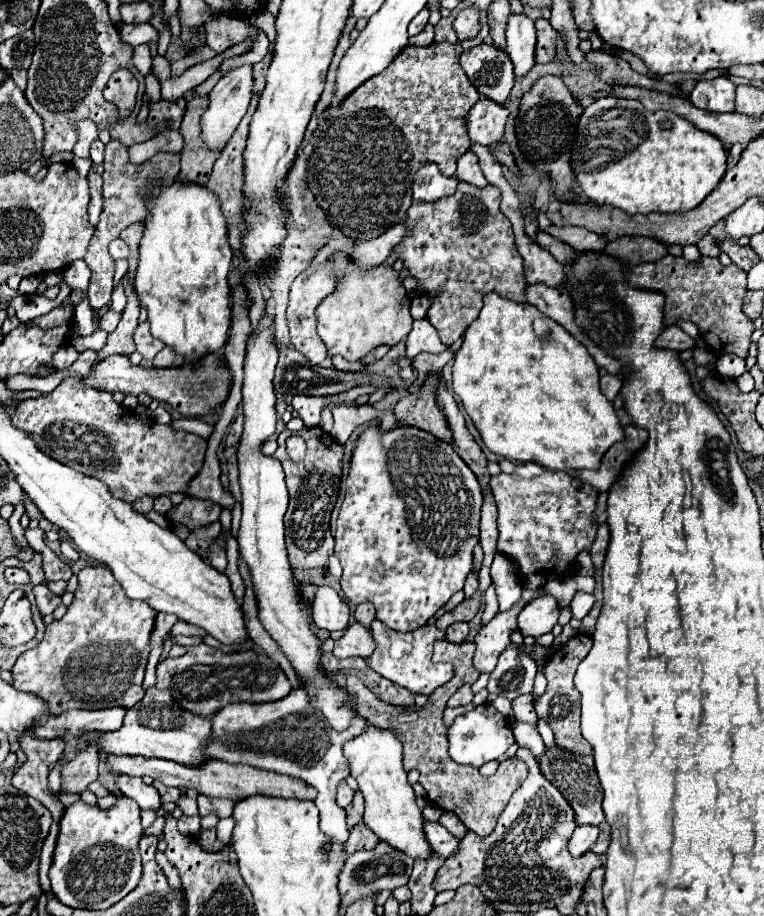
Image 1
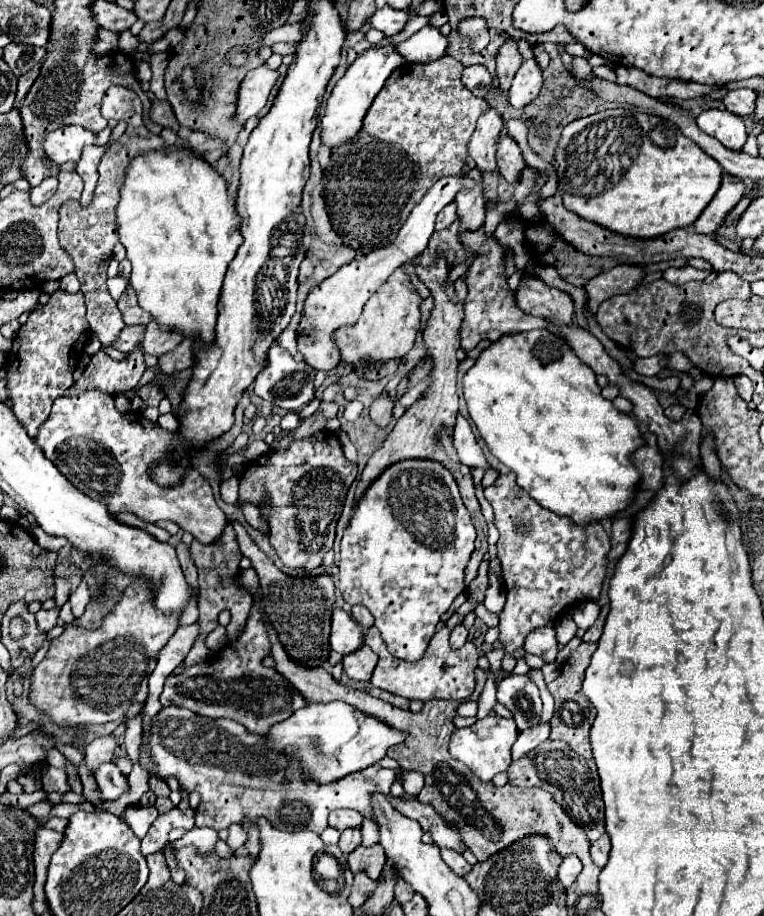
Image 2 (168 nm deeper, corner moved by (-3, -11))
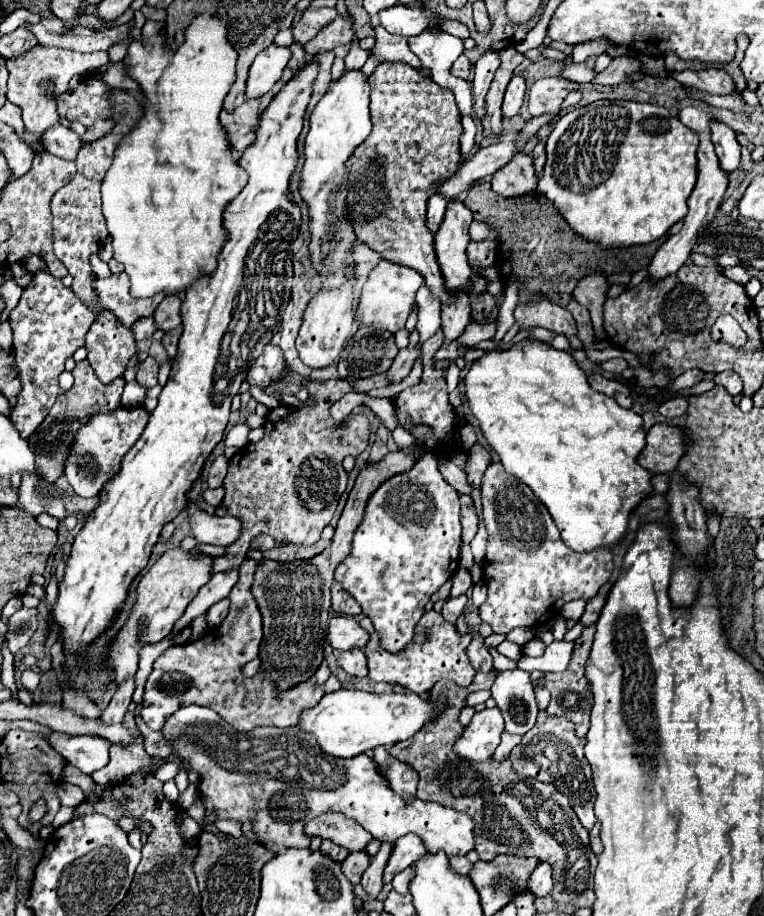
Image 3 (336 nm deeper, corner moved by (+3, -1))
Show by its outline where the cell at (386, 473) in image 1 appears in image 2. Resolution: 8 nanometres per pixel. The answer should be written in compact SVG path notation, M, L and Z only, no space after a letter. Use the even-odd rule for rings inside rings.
M402 461L388 467L358 503L342 537L338 589L346 603L364 605L374 615L390 655L404 661L422 659L428 641L436 633L440 615L448 611L456 595L464 591L464 569L474 551L476 529L462 503L458 485L446 467L434 461Z

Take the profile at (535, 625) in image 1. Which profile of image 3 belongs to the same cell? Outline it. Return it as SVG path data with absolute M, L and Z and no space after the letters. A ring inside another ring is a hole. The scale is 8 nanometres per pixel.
M534 637L534 639L530 639L524 647L522 647L522 651L526 653L526 655L530 655L530 657L540 657L542 653L544 653L544 643L542 643L542 639L538 639L538 637Z

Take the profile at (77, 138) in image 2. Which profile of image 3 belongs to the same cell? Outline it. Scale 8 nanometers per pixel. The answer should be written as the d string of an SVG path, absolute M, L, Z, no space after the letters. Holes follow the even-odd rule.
M36 45L28 53L8 59L8 91L6 97L16 103L22 109L22 119L24 119L24 129L36 137L44 137L44 129L50 129L52 125L60 123L60 115L56 113L54 99L68 89L68 81L74 75L84 75L88 71L96 71L108 63L108 53L106 51L94 51L94 53L78 53L78 51L68 51L68 49L54 49L54 47L40 47ZM42 79L52 79L56 83L56 89L52 93L42 93L38 83Z

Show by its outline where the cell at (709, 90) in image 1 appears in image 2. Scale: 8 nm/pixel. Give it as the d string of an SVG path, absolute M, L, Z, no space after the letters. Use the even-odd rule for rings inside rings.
M708 109L696 119L696 123L704 133L718 139L724 147L732 151L742 151L748 135L746 125L738 115L730 111L726 113L726 109Z

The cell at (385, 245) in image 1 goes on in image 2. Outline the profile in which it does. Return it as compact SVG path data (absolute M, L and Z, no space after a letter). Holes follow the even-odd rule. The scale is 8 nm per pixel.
M464 175L438 179L426 191L422 201L412 209L410 217L406 219L406 223L398 231L396 239L388 247L382 247L378 251L368 253L364 257L364 261L352 261L352 263L344 265L342 269L338 269L338 273L334 273L332 277L328 277L316 289L310 291L306 303L304 303L304 317L302 317L300 327L298 327L298 351L302 353L304 361L310 367L314 367L318 371L332 371L336 365L340 365L340 351L334 343L336 329L340 329L342 323L356 323L366 299L388 279L388 275L394 273L394 269L398 269L406 261L412 261L414 257L418 257L426 249L428 239L434 233L436 215L448 203L454 201L458 191L470 189L470 187L474 187L474 181L464 177Z

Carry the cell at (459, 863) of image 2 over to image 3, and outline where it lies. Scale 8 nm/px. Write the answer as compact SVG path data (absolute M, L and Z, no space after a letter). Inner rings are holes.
M452 857L450 859L450 867L460 873L460 875L468 875L468 871L472 869L472 863L466 857Z

